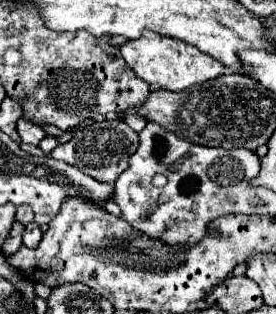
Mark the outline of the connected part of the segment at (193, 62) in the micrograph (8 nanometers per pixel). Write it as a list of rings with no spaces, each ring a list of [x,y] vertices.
[[[145,31],[139,39],[129,39],[121,47],[121,57],[125,63],[135,71],[137,77],[149,83],[151,89],[167,89],[167,91],[183,91],[185,87],[191,87],[195,83],[203,83],[209,79],[215,79],[223,73],[227,73],[225,65],[221,61],[201,53],[197,47],[177,41],[173,37],[163,37],[159,33]]]

